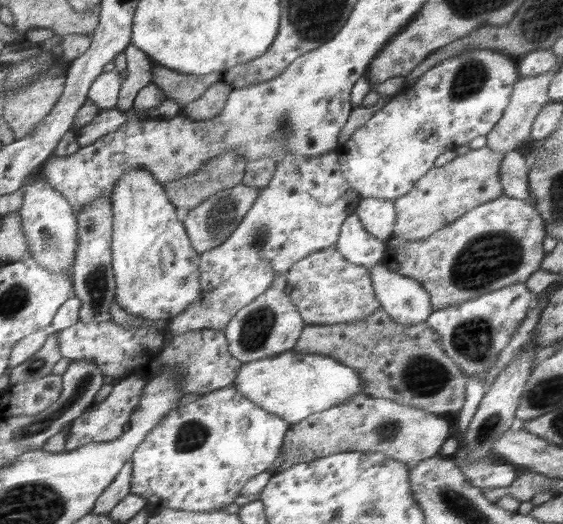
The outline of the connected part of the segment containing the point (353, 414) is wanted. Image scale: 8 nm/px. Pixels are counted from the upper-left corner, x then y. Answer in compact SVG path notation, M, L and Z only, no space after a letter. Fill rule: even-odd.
M363 393L292 424L291 429L285 434L280 455L273 465L269 466L268 472L275 475L299 463L350 451L381 452L401 462L414 465L429 457L437 456L439 447L447 441L449 433L451 433L449 423L433 412Z

